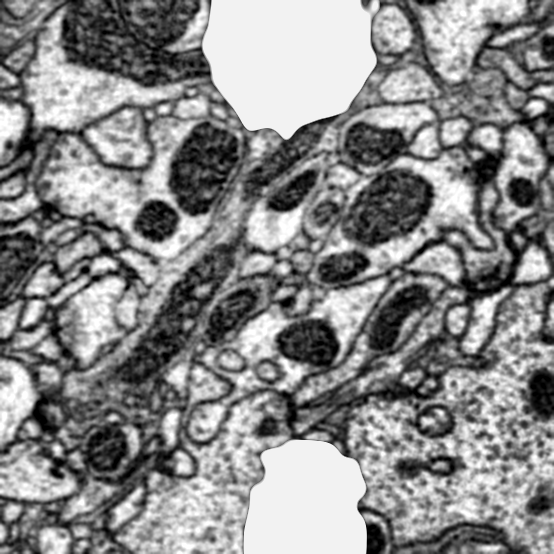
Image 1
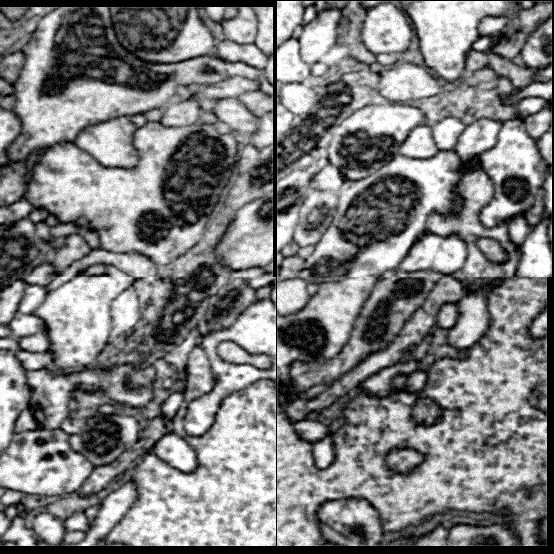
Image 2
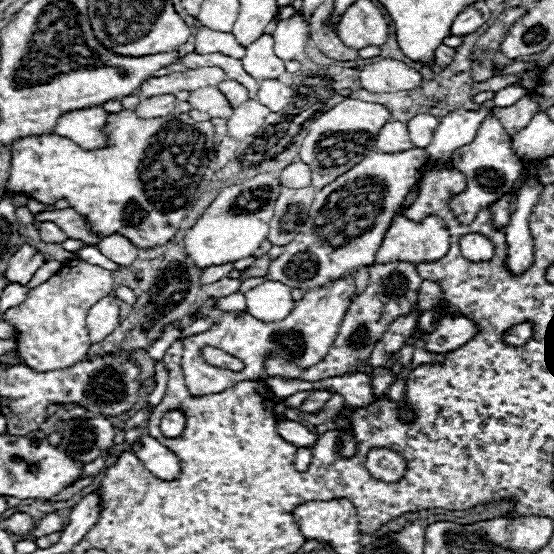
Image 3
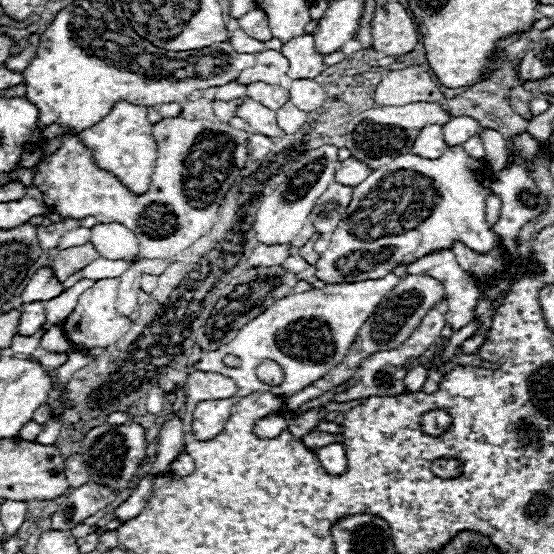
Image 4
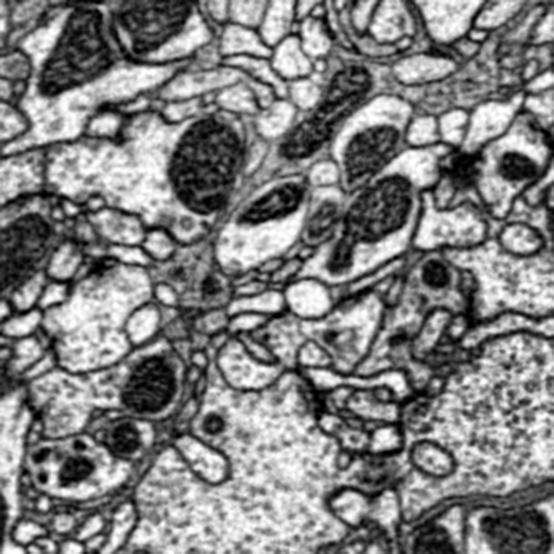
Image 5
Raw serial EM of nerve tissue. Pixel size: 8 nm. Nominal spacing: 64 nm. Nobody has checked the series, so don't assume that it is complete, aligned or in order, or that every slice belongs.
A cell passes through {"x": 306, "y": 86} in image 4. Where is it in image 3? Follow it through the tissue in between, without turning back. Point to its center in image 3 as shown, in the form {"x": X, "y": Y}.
{"x": 273, "y": 94}

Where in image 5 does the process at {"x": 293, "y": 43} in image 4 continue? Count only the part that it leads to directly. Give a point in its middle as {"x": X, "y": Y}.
{"x": 289, "y": 62}

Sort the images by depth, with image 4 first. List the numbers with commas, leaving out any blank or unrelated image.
4, 1, 2, 3, 5

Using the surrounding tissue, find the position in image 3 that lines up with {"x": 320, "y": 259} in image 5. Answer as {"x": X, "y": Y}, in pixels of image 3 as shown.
{"x": 282, "y": 263}

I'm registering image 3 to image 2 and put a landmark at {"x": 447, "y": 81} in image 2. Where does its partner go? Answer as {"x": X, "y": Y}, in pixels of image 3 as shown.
{"x": 426, "y": 76}

